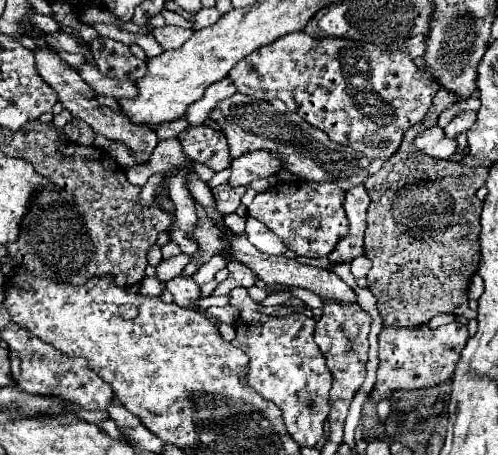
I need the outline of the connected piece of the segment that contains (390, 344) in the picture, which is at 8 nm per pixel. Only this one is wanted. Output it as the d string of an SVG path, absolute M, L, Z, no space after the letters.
M458 320L440 326L428 328L426 324L416 328L382 328L380 332L380 364L378 364L378 380L372 390L374 398L386 398L396 388L434 388L446 382L452 376L452 366L456 366L456 358L470 338L468 328Z

